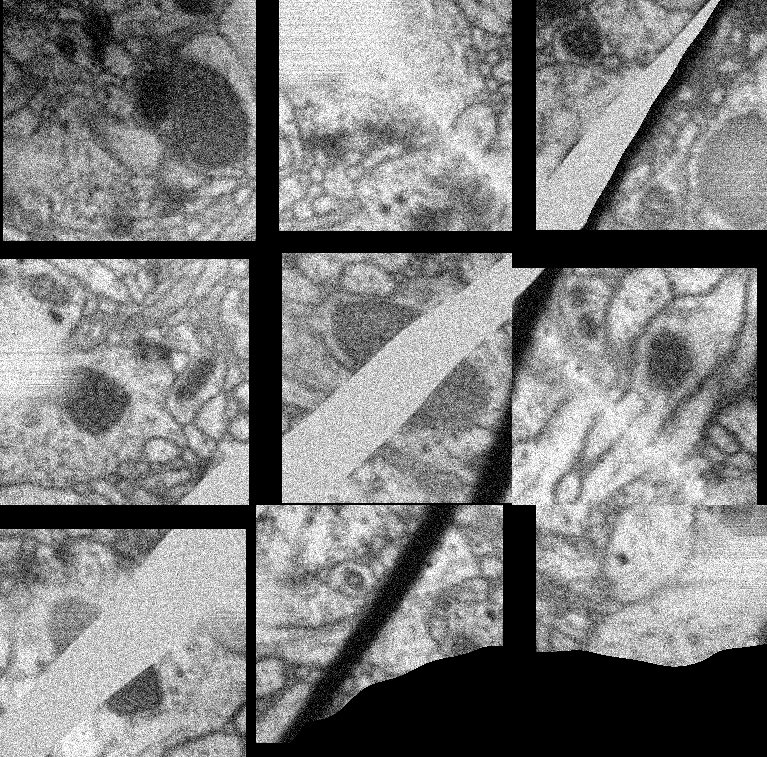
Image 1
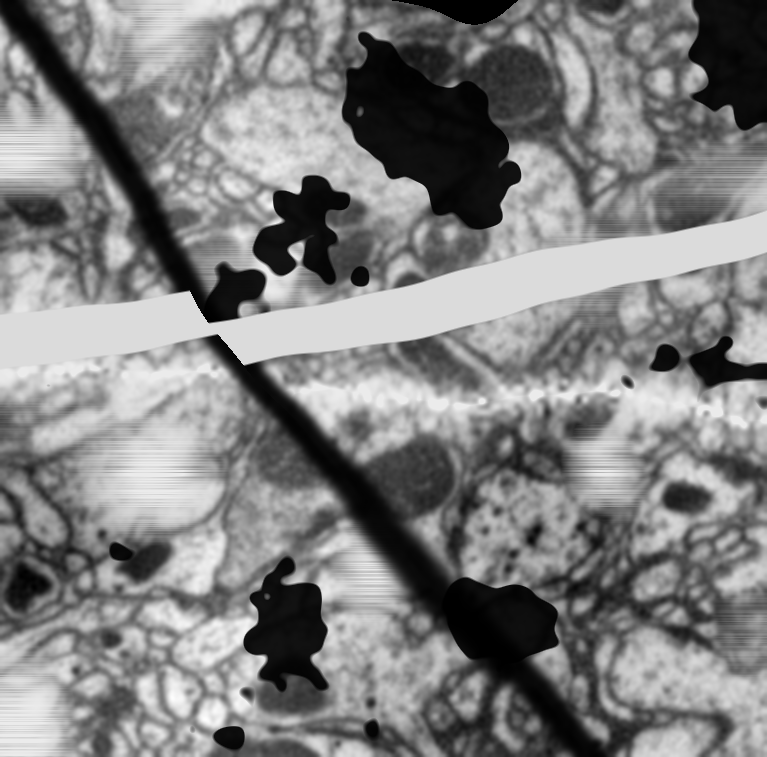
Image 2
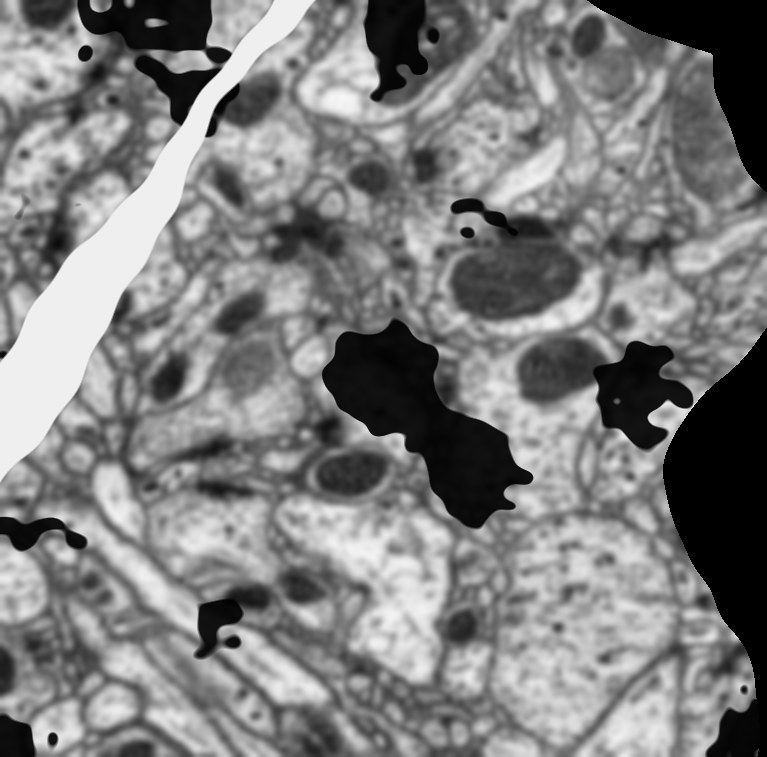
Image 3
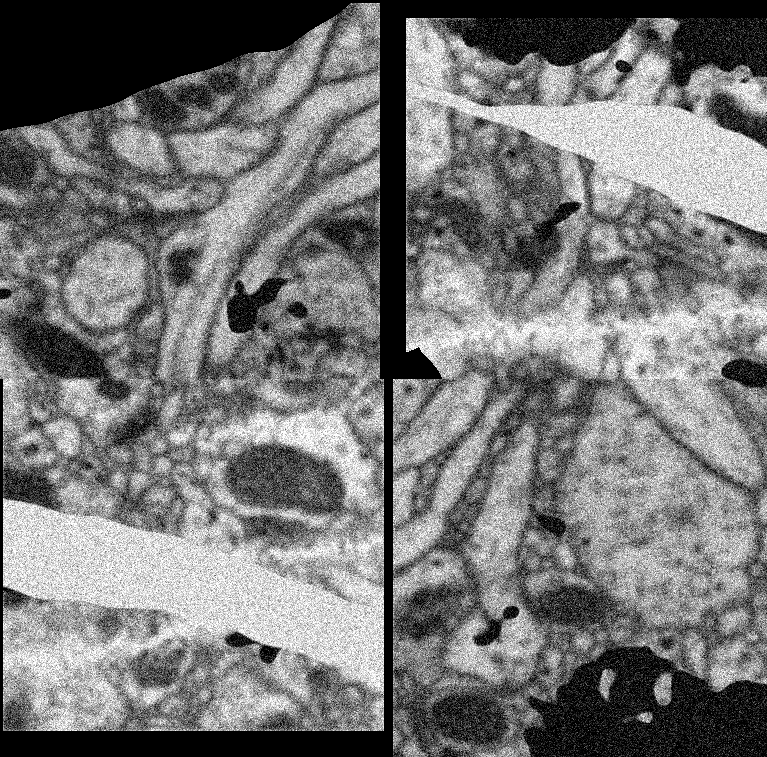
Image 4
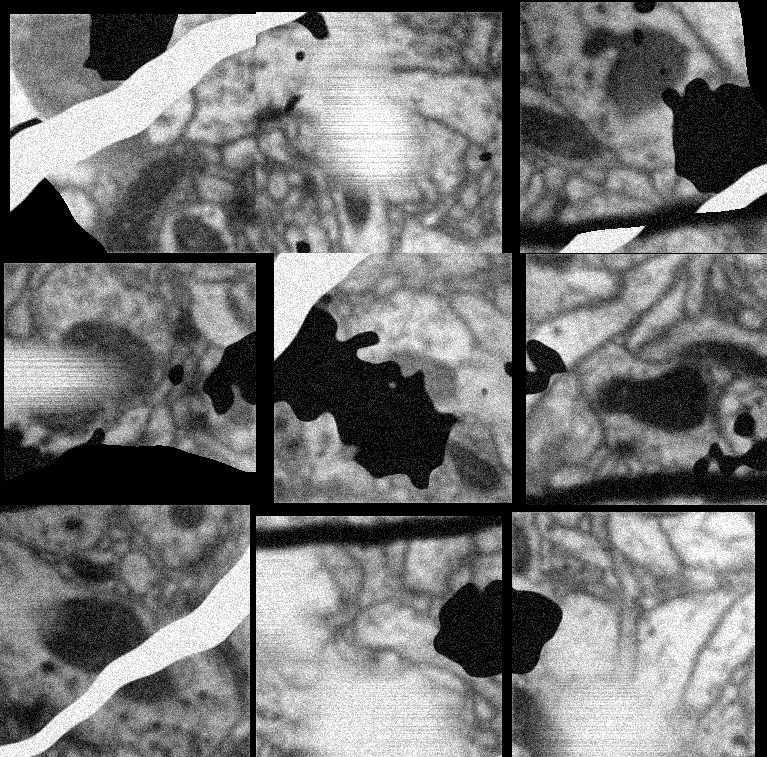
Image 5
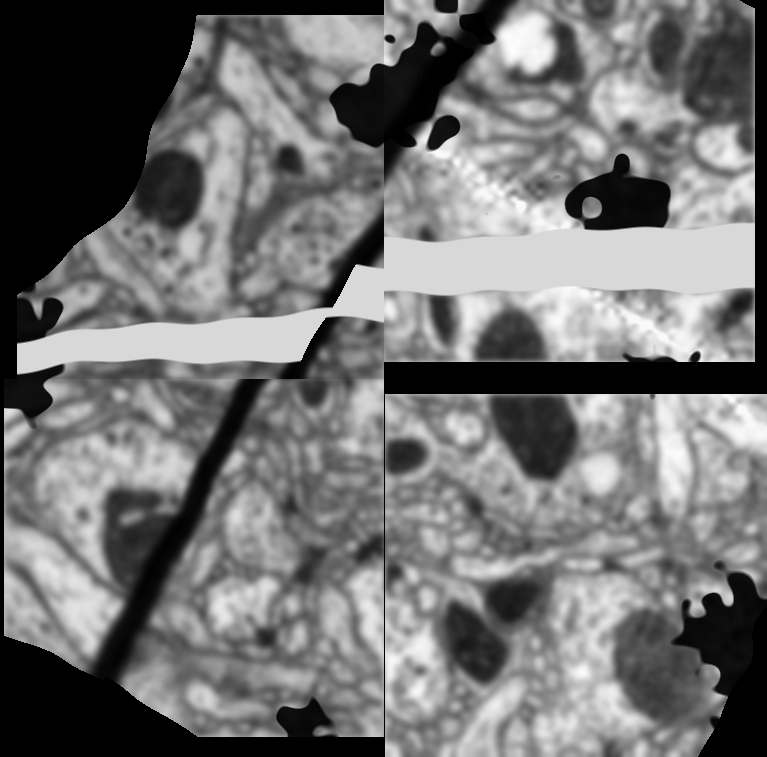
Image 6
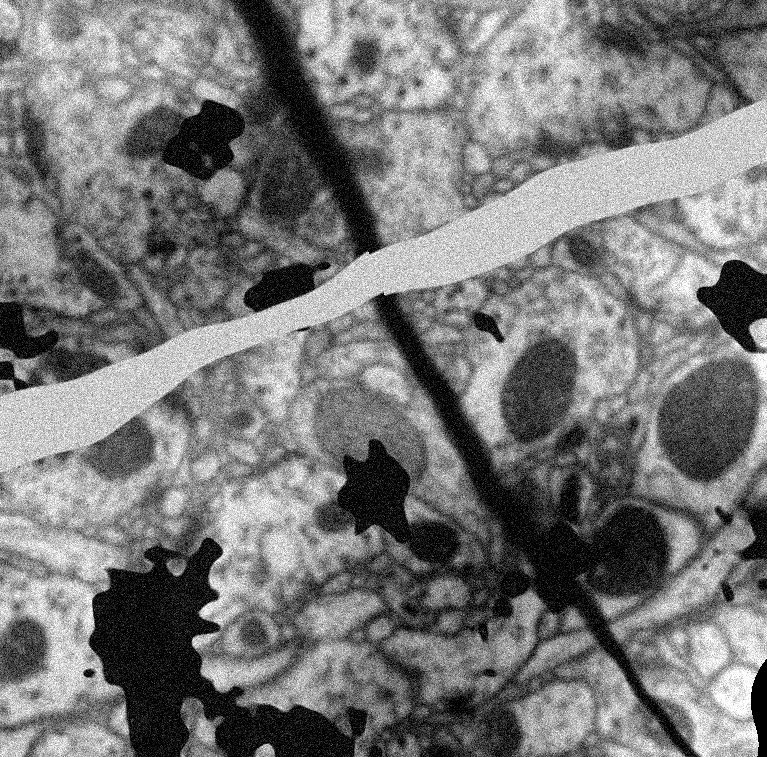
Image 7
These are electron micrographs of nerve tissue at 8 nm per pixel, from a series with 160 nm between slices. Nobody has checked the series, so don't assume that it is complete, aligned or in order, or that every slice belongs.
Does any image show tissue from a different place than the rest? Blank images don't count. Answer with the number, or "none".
2

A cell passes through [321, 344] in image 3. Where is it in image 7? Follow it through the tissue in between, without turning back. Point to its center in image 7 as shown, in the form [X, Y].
[383, 381]

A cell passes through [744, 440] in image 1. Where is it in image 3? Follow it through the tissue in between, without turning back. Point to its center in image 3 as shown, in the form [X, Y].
[115, 705]

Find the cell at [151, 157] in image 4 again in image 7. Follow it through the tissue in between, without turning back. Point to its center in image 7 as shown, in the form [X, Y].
[739, 691]

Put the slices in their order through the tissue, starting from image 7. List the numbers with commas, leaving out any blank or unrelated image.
7, 1, 3, 4, 5, 6

